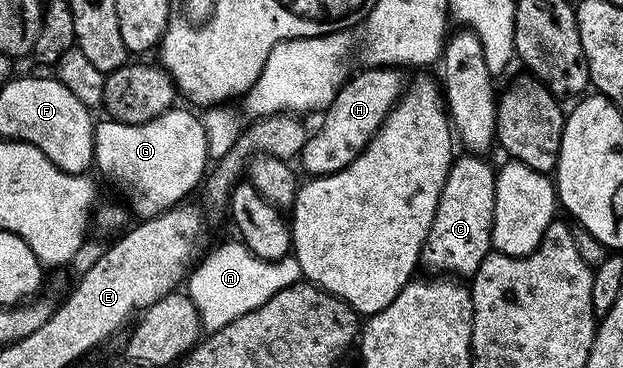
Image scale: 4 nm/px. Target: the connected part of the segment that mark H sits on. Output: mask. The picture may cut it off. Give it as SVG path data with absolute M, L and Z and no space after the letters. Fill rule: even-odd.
M368 66L365 72L340 85L340 93L323 113L324 121L309 135L304 149L300 151L299 163L304 163L309 177L329 176L354 162L358 154L372 141L390 110L400 99L406 80L392 66Z

